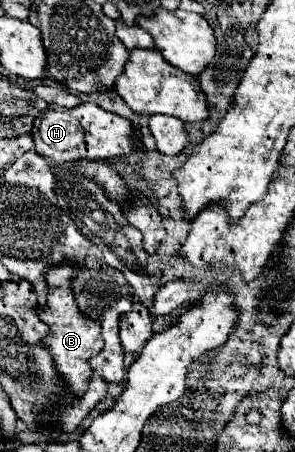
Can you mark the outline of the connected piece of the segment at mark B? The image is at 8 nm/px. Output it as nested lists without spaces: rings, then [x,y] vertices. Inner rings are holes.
[[[60,264],[48,272],[46,276],[48,288],[50,288],[48,306],[42,312],[38,312],[38,316],[50,326],[50,340],[46,340],[46,346],[52,352],[52,358],[56,360],[58,372],[62,372],[66,384],[70,384],[70,390],[74,392],[74,396],[80,396],[86,392],[90,376],[92,376],[88,358],[100,352],[104,342],[100,336],[98,322],[82,316],[76,302],[72,300],[72,288],[68,288],[68,280],[72,280],[74,270],[76,268],[72,268],[72,264]]]

